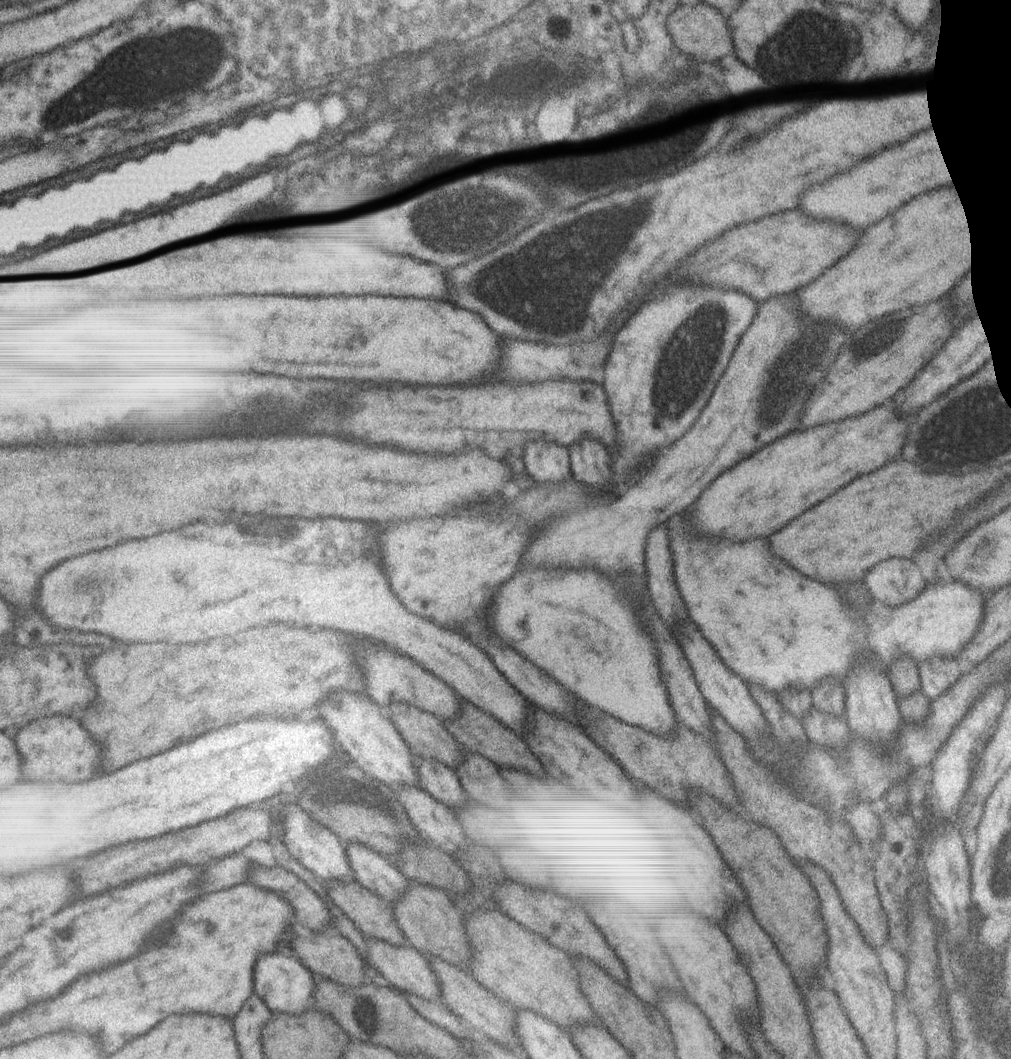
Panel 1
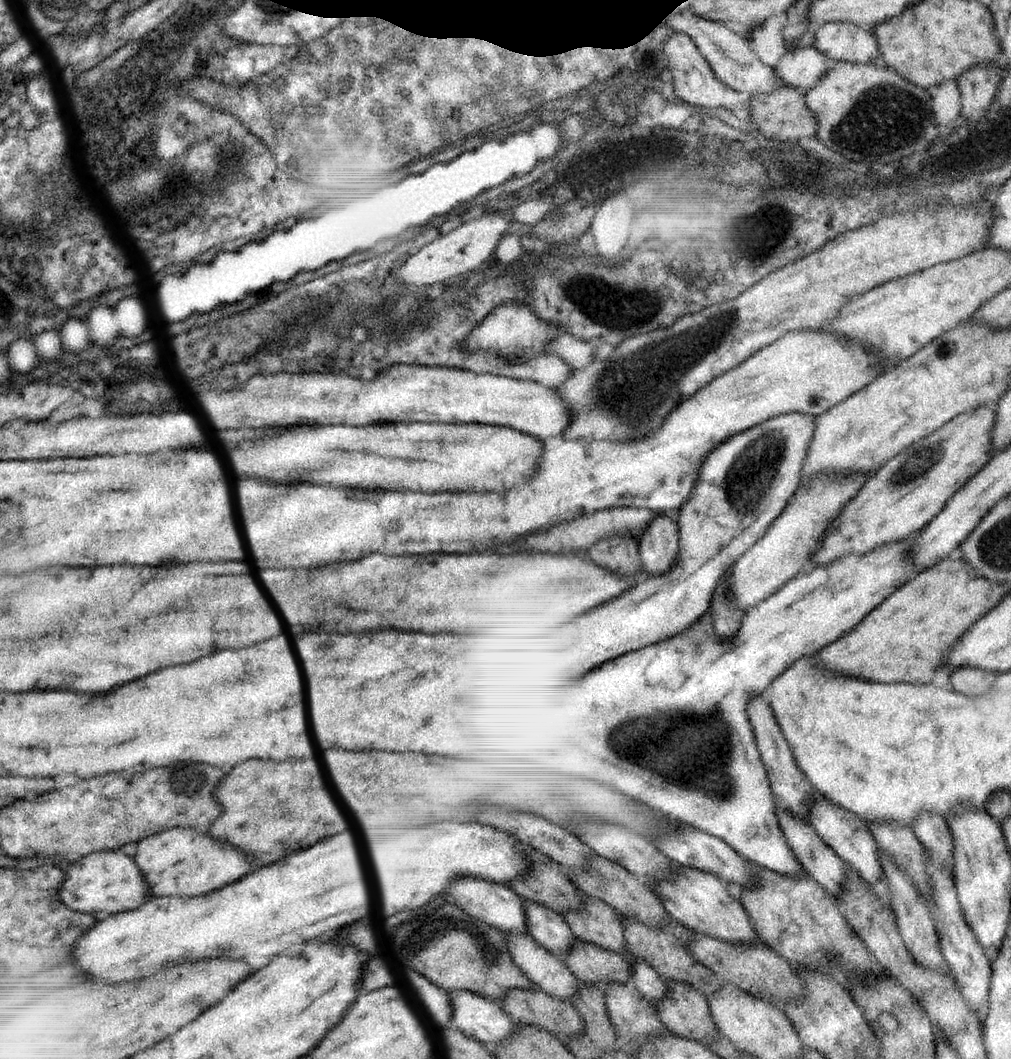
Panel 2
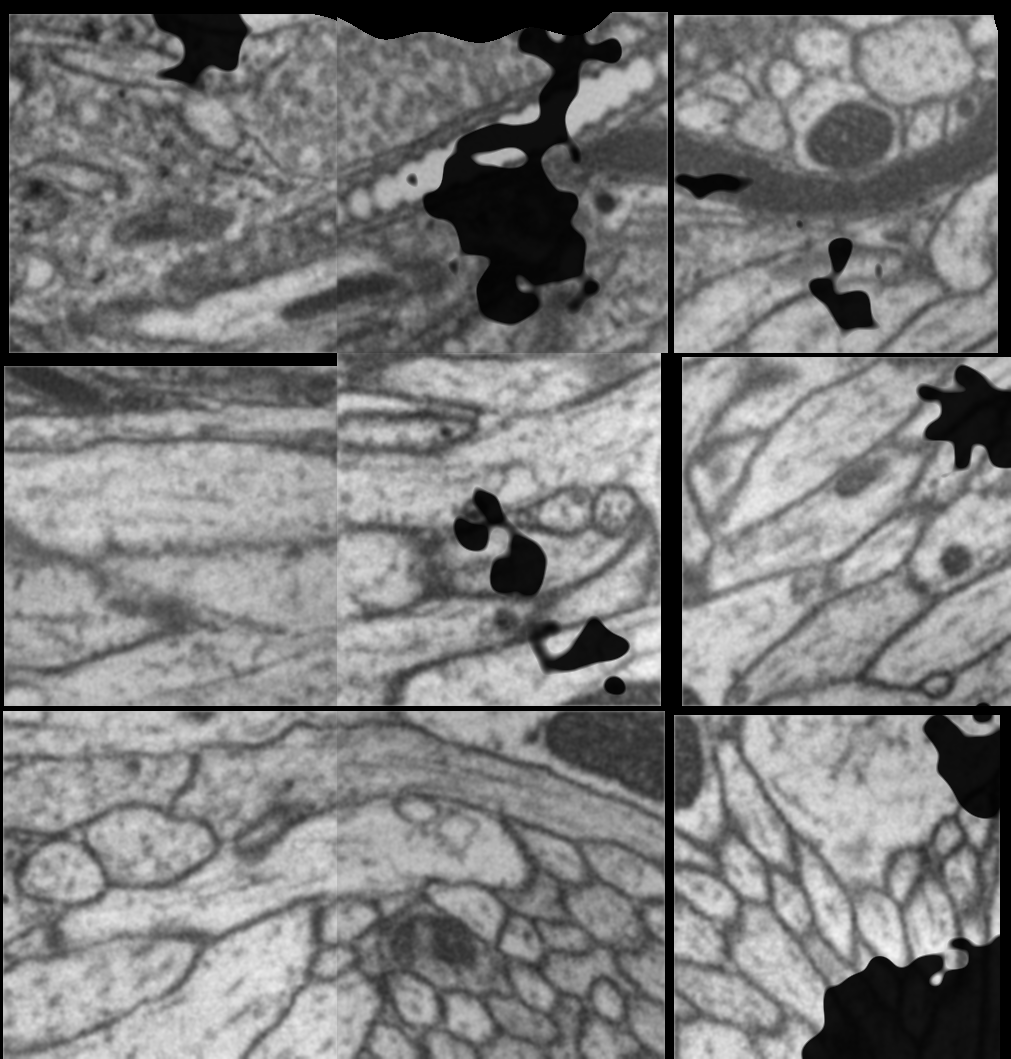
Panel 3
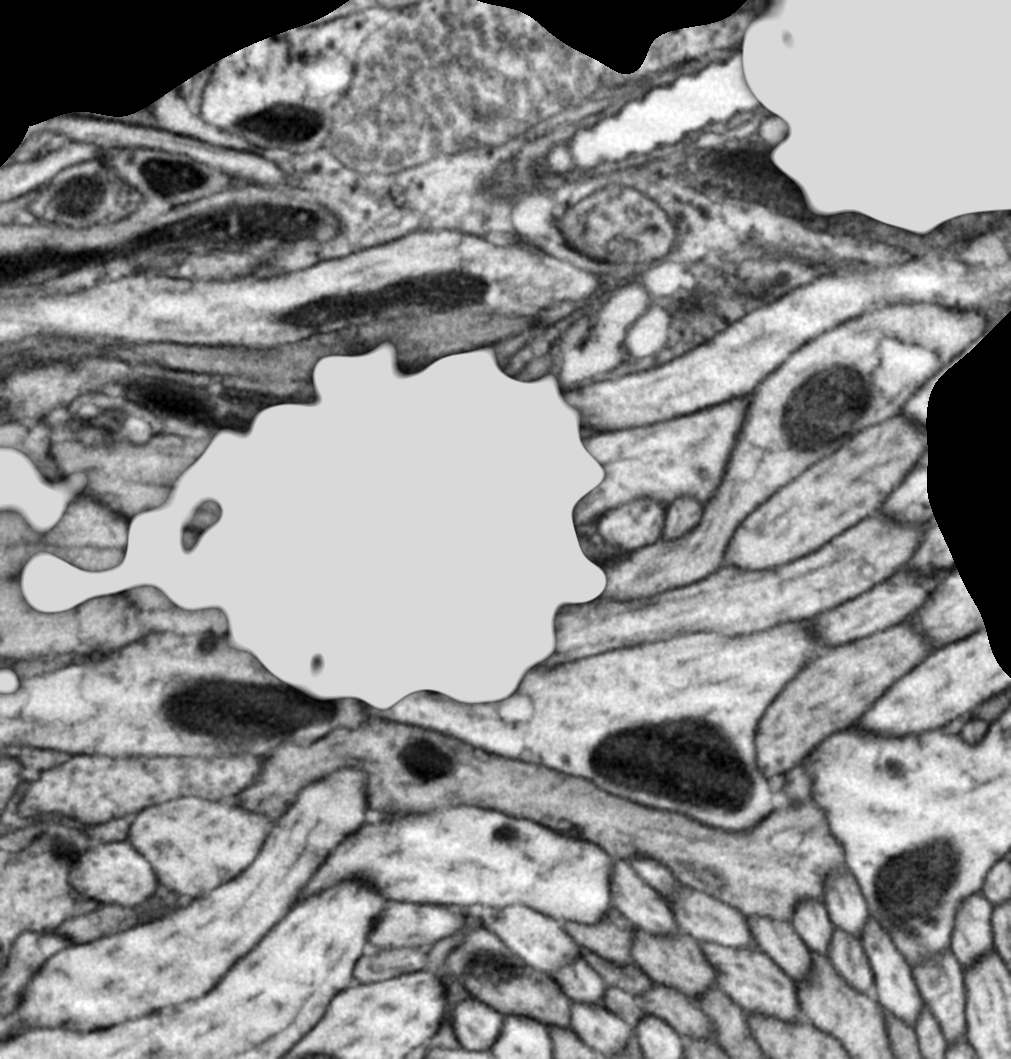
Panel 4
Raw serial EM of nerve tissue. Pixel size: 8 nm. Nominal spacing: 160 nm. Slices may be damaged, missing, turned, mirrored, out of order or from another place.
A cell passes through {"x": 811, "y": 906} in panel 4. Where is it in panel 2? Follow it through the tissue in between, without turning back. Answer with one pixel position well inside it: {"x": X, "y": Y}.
{"x": 666, "y": 725}

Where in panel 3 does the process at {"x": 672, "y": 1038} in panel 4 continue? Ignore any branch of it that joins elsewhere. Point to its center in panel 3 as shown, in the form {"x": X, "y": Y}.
{"x": 606, "y": 998}

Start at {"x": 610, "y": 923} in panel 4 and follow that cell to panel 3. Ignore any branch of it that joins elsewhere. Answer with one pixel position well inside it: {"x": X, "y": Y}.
{"x": 543, "y": 901}

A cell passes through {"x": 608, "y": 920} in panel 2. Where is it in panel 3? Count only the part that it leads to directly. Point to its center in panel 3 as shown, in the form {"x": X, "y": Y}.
{"x": 569, "y": 937}

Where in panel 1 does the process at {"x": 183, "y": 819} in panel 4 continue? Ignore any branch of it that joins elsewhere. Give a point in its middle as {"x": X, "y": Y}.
{"x": 54, "y": 749}

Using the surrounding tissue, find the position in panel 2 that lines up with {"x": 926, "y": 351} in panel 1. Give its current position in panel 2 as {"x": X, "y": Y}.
{"x": 1006, "y": 447}

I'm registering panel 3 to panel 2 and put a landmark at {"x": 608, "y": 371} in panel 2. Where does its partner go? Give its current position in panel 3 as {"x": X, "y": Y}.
{"x": 568, "y": 356}

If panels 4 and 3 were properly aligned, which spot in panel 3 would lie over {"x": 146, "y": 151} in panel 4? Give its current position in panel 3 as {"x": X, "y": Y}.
{"x": 87, "y": 160}

